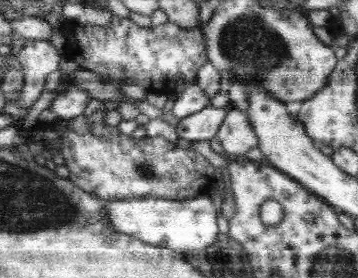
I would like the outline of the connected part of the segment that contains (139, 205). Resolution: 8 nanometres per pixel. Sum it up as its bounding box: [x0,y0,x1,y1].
[107,195,221,255]

